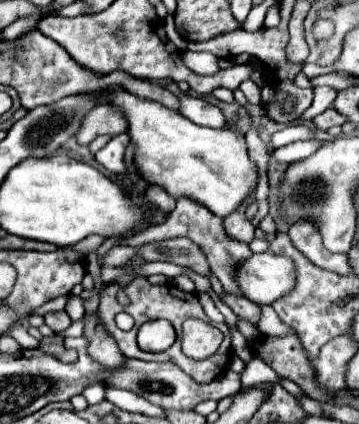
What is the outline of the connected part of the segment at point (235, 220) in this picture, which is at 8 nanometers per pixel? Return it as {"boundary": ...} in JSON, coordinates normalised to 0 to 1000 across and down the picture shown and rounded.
{"boundary":[[[696,462],[680,476],[680,486],[669,486],[669,495],[657,505],[641,505],[641,509],[624,514],[624,542],[630,542],[630,552],[641,561],[652,561],[652,566],[680,571],[680,575],[696,575],[708,566],[708,533],[696,528],[696,519],[680,514],[680,500],[685,500],[685,491],[702,476],[708,476],[708,462]]]}

